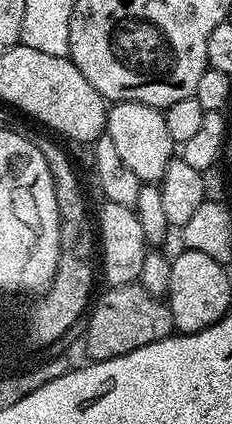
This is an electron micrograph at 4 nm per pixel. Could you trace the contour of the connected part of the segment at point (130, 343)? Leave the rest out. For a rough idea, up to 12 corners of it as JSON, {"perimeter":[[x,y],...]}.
{"perimeter":[[109,286],[87,316],[90,361],[174,335],[162,297]]}

